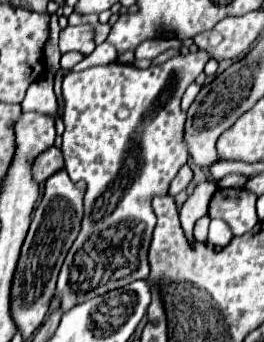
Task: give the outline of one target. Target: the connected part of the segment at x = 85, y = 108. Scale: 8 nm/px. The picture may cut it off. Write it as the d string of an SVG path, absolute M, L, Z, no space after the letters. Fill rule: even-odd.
M192 50L188 56L176 56L160 66L150 66L146 70L134 68L130 64L112 62L106 66L92 66L82 72L70 72L62 80L64 96L64 134L62 152L70 178L82 178L88 184L84 196L84 220L78 238L66 254L58 276L60 308L68 308L86 302L88 298L106 294L114 288L128 286L134 280L148 278L148 246L152 240L154 210L152 198L166 196L170 182L178 170L186 164L188 154L182 142L182 130L186 112L180 108L182 94L190 82L204 70L208 62L208 52ZM120 110L126 110L122 118Z

